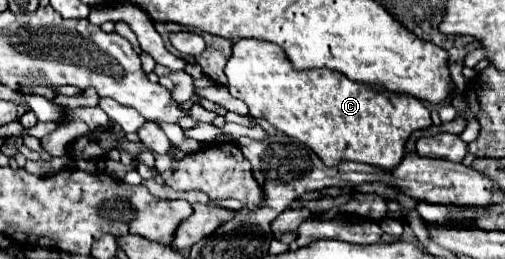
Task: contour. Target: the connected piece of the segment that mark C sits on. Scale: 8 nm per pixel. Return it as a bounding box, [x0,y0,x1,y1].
[224,40,432,170]

